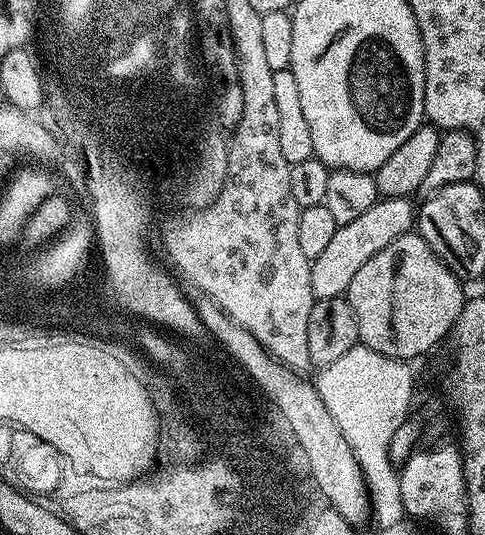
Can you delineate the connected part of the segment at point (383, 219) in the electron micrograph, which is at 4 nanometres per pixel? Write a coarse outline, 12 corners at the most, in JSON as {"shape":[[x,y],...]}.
{"shape":[[381,197],[311,263],[314,300],[339,299],[379,249],[410,234],[415,203]]}

